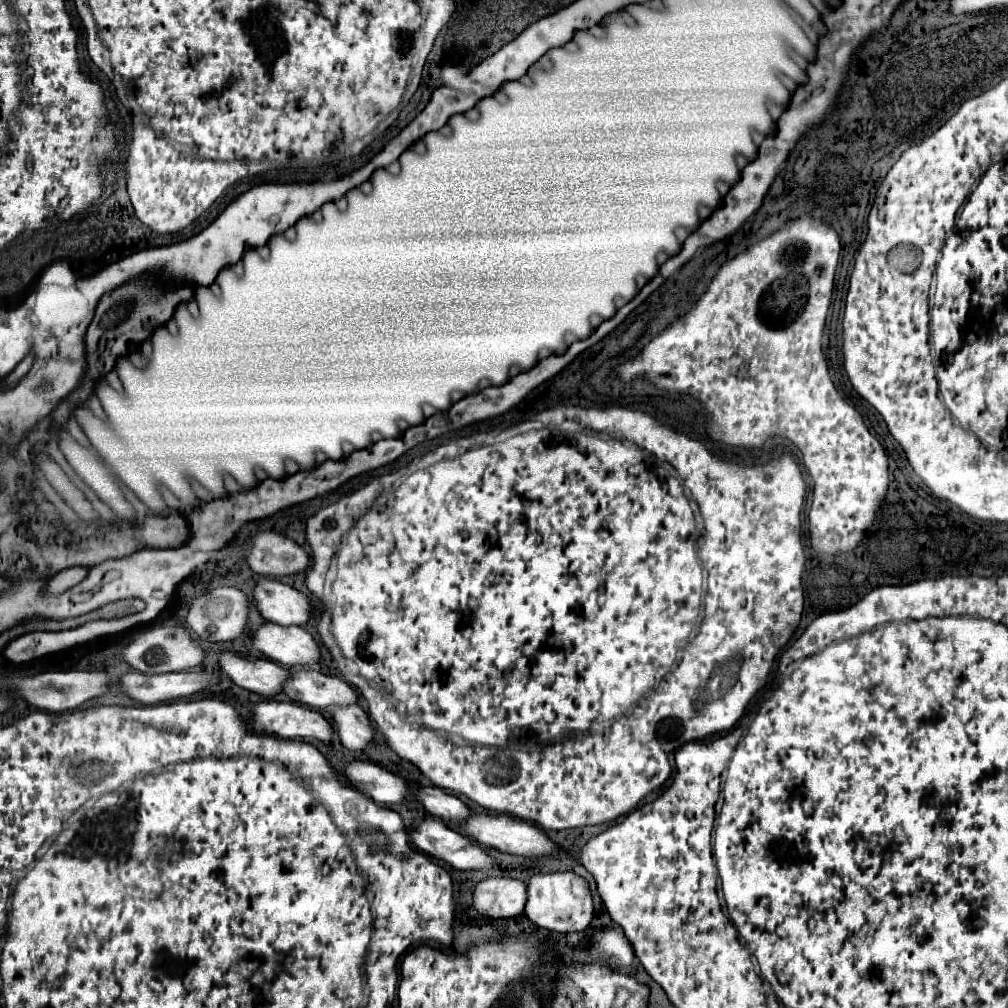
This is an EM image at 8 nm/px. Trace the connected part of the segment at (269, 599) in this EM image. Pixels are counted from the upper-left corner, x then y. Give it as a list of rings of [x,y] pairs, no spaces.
[[[259,579],[255,585],[255,601],[259,613],[279,625],[307,625],[313,619],[309,597],[289,585],[273,579]]]

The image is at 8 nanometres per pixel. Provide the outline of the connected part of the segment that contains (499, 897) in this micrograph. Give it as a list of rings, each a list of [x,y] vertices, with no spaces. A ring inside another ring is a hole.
[[[487,877],[473,893],[475,909],[491,919],[507,919],[523,913],[527,903],[527,885],[507,877]]]

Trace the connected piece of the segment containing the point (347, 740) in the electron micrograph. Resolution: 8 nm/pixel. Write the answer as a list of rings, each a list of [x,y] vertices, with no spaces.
[[[331,707],[333,721],[337,723],[337,735],[343,747],[351,751],[363,751],[369,743],[373,743],[375,729],[369,715],[359,707]]]

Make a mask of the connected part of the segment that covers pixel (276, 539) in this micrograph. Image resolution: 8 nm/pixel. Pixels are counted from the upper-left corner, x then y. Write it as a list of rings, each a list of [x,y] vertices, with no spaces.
[[[263,531],[253,539],[247,563],[257,575],[283,577],[307,571],[311,559],[293,539]]]

